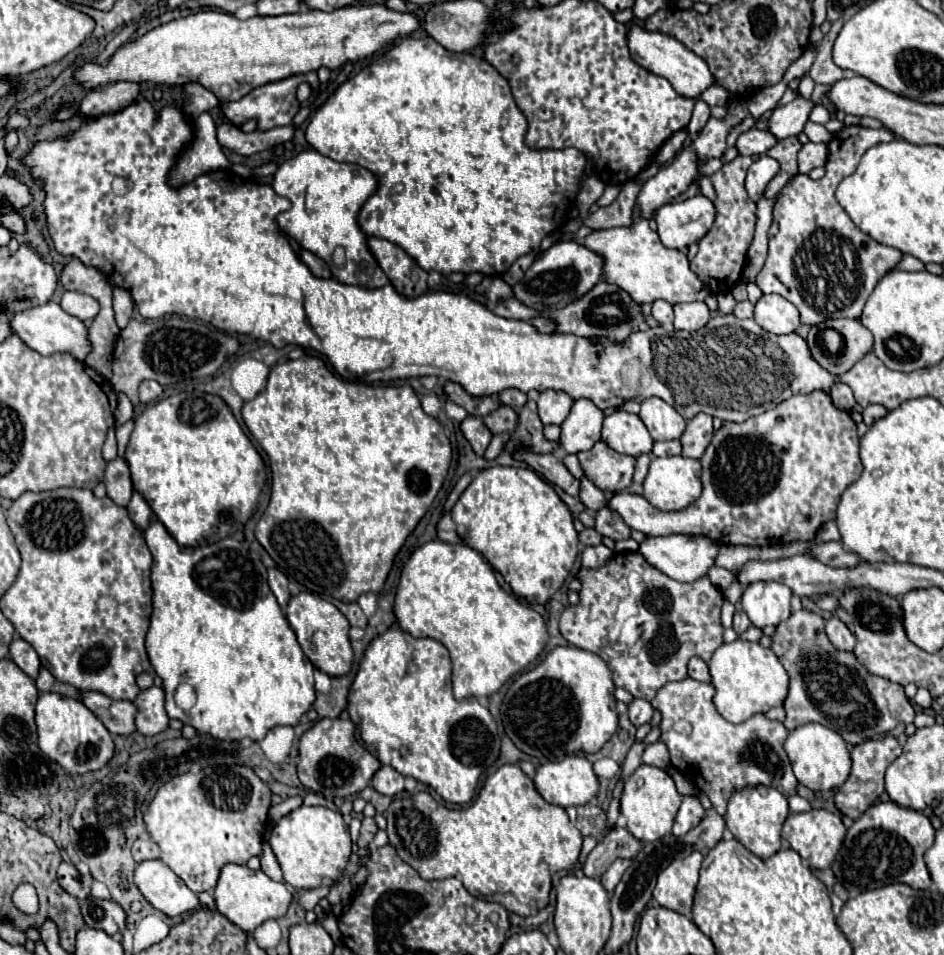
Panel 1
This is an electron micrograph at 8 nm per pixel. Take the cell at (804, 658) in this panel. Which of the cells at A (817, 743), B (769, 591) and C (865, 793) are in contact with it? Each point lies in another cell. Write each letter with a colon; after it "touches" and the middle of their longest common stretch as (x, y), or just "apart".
A: touches (823, 726)
B: touches (787, 618)
C: touches (871, 739)

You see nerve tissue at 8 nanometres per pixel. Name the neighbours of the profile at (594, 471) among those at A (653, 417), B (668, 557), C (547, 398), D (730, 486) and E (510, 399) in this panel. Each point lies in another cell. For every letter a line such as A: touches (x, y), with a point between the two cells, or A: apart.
A: apart
B: apart
C: apart
D: touches (618, 490)
E: apart

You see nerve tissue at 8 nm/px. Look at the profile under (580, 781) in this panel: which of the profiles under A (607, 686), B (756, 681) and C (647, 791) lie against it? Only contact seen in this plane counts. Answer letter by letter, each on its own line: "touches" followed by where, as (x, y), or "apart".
A: touches (564, 756)
B: apart
C: apart

